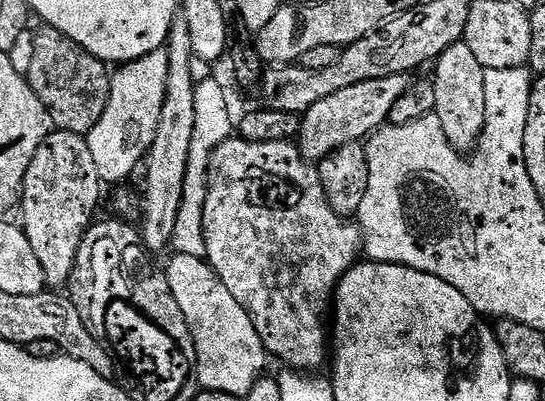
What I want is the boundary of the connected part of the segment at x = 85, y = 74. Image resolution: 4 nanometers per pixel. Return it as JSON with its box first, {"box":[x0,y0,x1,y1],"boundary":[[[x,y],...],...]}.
{"box":[28,25,111,132],"boundary":[[[43,25],[41,29],[34,34],[34,55],[28,69],[30,87],[50,111],[55,127],[89,132],[109,104],[111,67],[55,26]]]}

